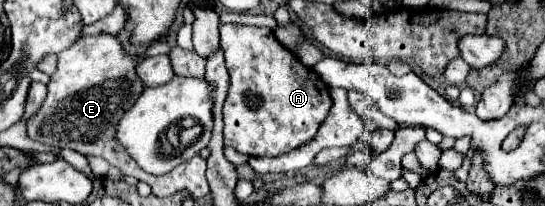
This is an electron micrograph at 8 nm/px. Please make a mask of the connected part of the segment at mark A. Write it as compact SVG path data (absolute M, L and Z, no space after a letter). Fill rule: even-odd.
M220 25L220 45L224 51L226 67L230 73L230 89L224 101L224 145L254 157L278 157L290 153L318 133L318 127L328 117L332 99L328 85L314 69L302 65L284 45L280 45L268 27Z

